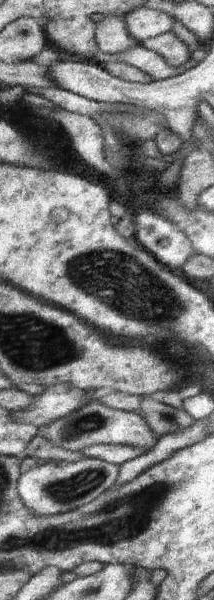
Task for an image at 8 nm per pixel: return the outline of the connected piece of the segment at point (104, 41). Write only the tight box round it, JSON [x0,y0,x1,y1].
[95,17,139,55]

